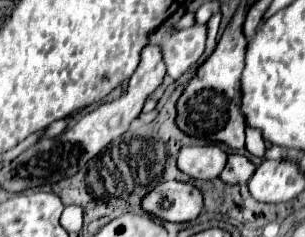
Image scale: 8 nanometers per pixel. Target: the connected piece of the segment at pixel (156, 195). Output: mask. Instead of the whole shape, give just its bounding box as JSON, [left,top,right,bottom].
[142,181,202,221]

